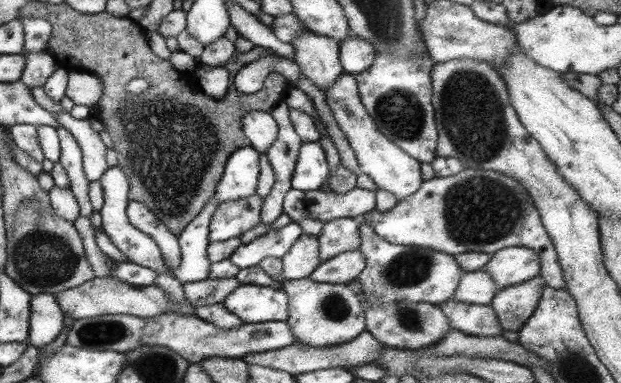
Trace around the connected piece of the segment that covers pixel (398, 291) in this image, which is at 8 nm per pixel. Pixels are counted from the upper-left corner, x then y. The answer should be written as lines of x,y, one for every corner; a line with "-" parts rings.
356,216
359,223
360,254
364,256
364,267
357,275
359,287
368,302
380,304
406,301
407,303
428,303
438,306
453,294
463,271
453,255
432,251
430,247
402,246
385,242
374,234
372,226

